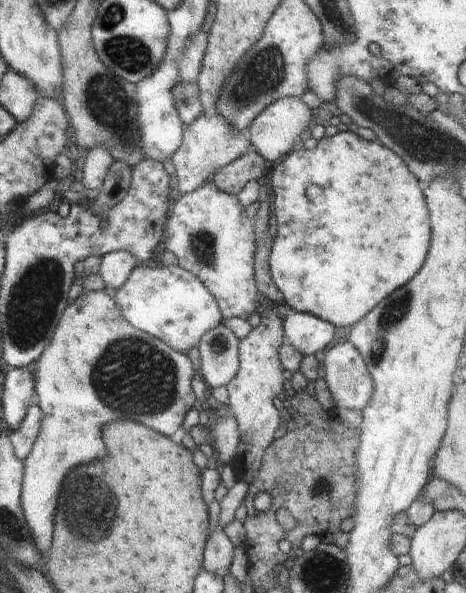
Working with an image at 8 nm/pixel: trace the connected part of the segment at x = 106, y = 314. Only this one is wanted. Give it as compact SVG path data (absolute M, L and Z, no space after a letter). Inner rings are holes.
M96 290L90 292L84 292L74 298L71 305L66 309L63 319L57 328L54 340L52 344L47 348L47 351L42 355L42 359L37 362L34 367L34 376L36 379L36 391L37 400L43 406L46 413L44 426L37 440L32 454L26 459L26 479L24 484L24 508L26 511L27 521L31 526L34 533L34 540L37 547L49 555L54 545L54 537L56 535L56 522L58 517L59 498L61 497L63 480L66 475L77 465L81 463L89 463L89 461L97 461L101 457L107 457L107 443L103 441L103 427L113 423L113 421L119 421L119 419L131 419L131 421L139 421L141 425L147 425L159 433L167 433L167 437L171 437L177 429L180 429L183 425L187 411L193 407L195 403L195 395L193 395L193 389L191 389L191 377L195 373L191 361L187 354L181 353L174 347L170 346L162 339L153 337L151 334L145 333L143 330L135 329L133 325L120 308L116 298L107 295L103 290Z

